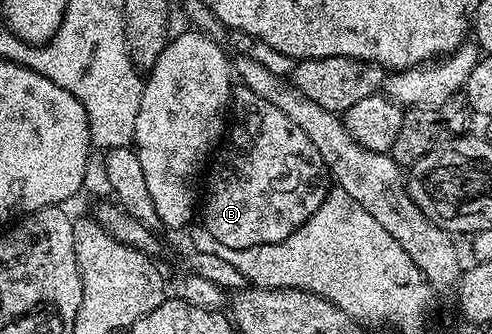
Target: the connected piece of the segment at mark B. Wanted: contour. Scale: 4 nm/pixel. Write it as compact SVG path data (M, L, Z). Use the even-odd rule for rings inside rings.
M241 83L233 89L233 117L234 113L235 122L229 125L231 142L224 147L219 158L214 158L215 166L205 177L205 188L201 193L202 228L207 229L217 243L225 243L225 247L234 249L281 243L297 232L327 200L329 174L321 159L321 151L313 147L309 135L305 135L285 111L277 111L273 103L265 103L261 95L253 95L253 91Z

